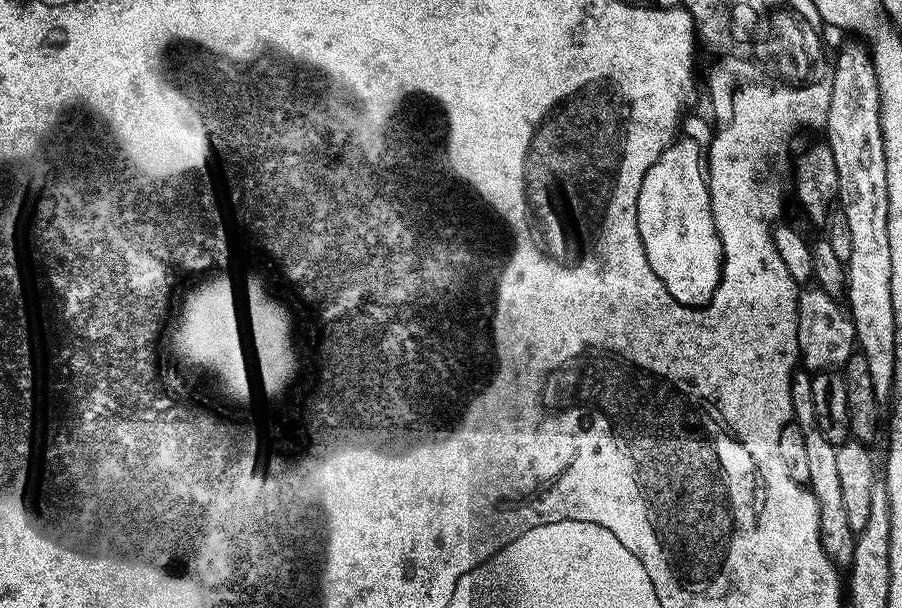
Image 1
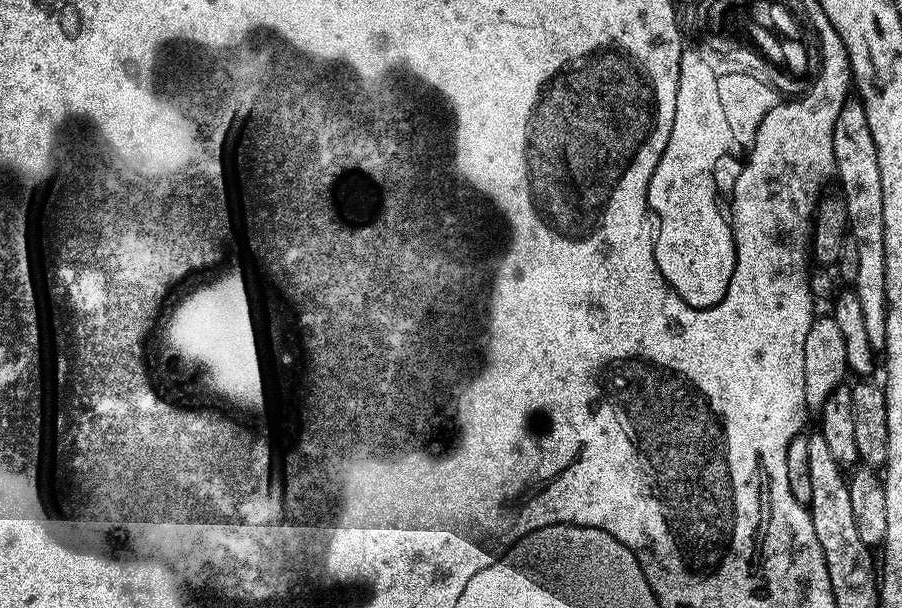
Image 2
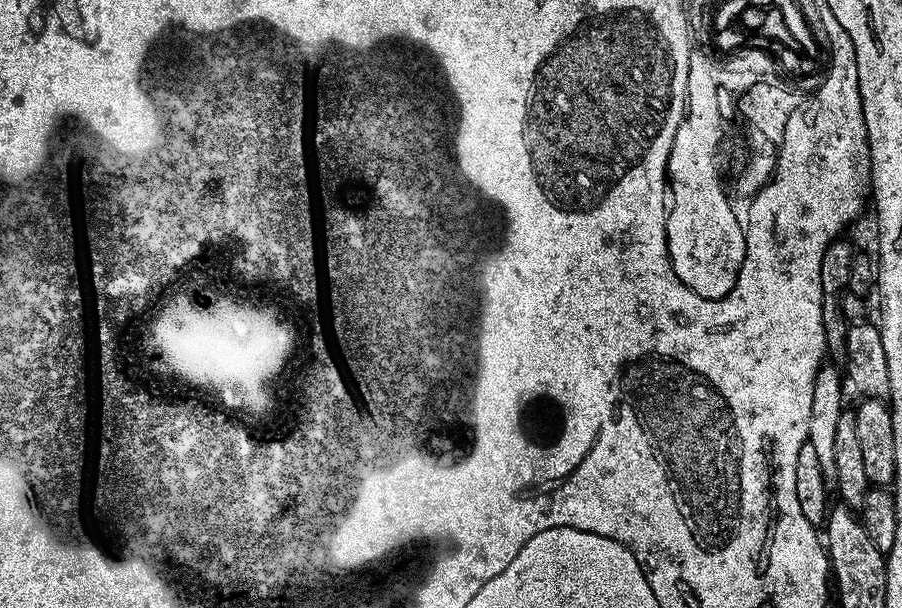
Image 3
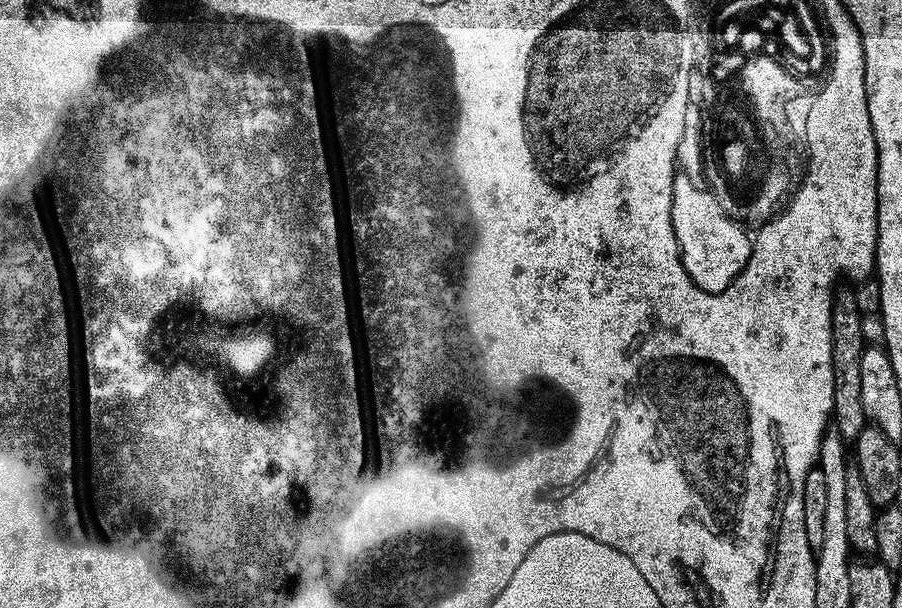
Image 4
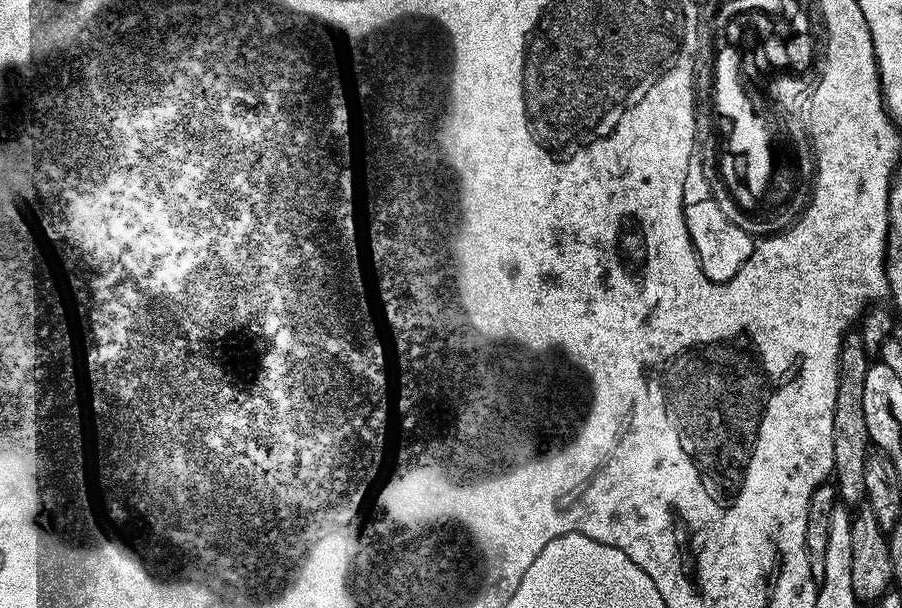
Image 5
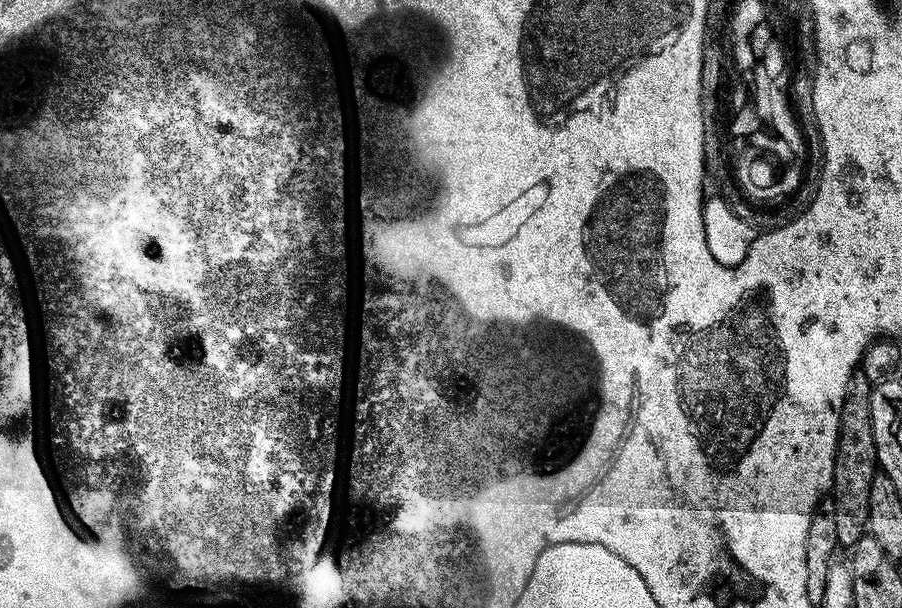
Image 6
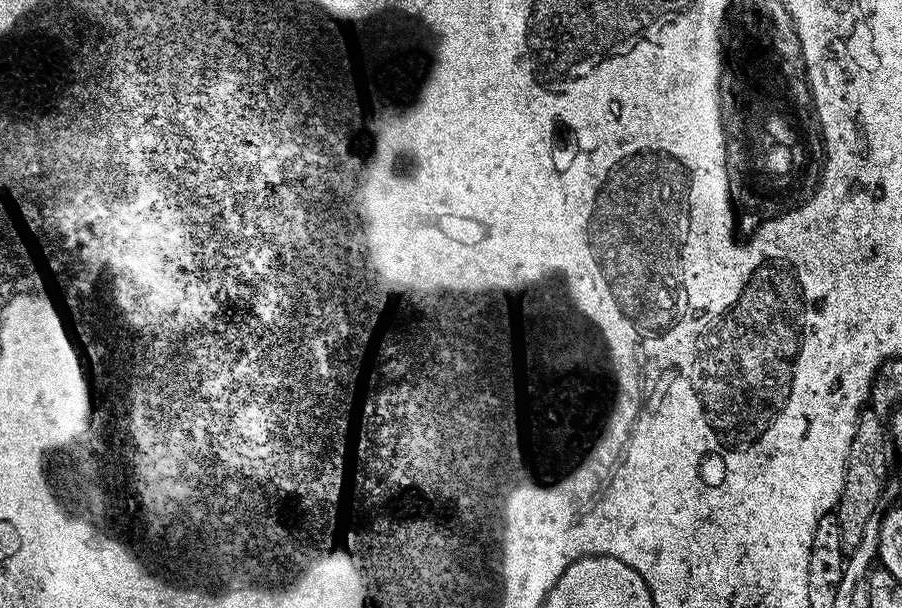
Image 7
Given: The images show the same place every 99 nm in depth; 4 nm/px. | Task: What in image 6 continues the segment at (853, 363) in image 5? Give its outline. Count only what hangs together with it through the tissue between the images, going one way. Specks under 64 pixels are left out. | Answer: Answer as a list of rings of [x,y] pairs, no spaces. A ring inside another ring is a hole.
[[[853,375],[840,411],[840,443],[836,454],[836,473],[832,476],[834,499],[834,526],[838,529],[837,545],[841,549],[855,549],[856,543],[866,534],[868,507],[870,506],[870,482],[878,475],[874,430],[870,418],[870,398],[874,385],[863,376]]]

